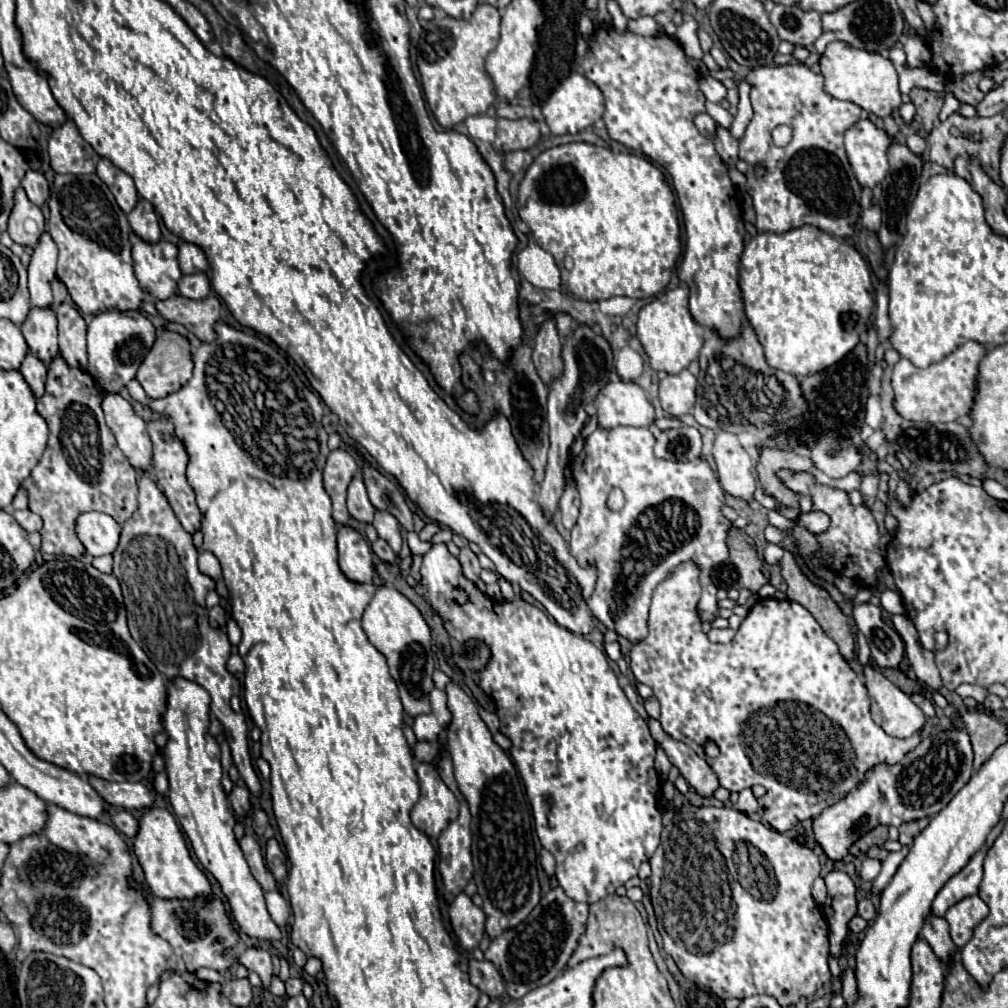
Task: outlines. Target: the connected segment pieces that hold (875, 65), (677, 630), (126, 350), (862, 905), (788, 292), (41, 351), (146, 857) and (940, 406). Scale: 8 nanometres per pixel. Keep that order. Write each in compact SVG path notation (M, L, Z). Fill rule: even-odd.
M836 40L830 42L826 52L822 54L820 70L824 76L824 88L830 96L854 102L860 108L876 114L878 118L890 116L892 110L902 104L898 90L898 72L894 70L894 64L880 54L858 50L842 40Z
M682 564L668 580L658 584L648 618L650 634L632 646L630 670L634 678L648 684L660 700L662 728L706 760L722 788L730 792L740 792L754 784L766 788L766 794L758 798L758 814L774 830L786 832L802 820L816 818L824 808L832 806L834 800L842 800L864 780L870 768L876 764L896 764L920 744L920 734L902 740L882 732L870 716L870 696L864 680L848 666L838 654L836 642L822 632L814 616L798 602L760 598L728 644L710 642L696 614L700 598L698 572L696 564ZM708 738L718 744L720 758L708 758L704 754L704 742Z
M104 310L92 316L88 324L88 366L90 376L102 390L118 394L136 376L144 356L156 340L154 324L142 312L118 312Z
M862 898L858 900L858 914L864 918L864 920L872 920L876 916L876 908L872 904L870 898Z
M800 226L784 234L760 232L754 236L740 258L740 288L746 318L764 348L766 362L772 368L794 376L822 372L850 354L860 342L862 332L866 332L874 308L874 300L870 296L872 278L866 260L854 246L840 242L816 226Z
M30 308L30 314L22 322L22 334L28 346L50 364L50 358L58 354L58 332L56 332L56 312L54 308Z
M150 806L142 812L138 822L138 832L134 836L134 854L144 870L146 884L160 898L194 898L210 894L210 882L204 872L190 858L184 836L174 820L174 816L166 808Z
M970 340L944 360L930 364L928 368L916 368L910 360L900 358L892 374L892 388L896 394L894 406L898 414L914 422L954 422L970 416L976 398L978 364L986 352L988 348L984 344Z

